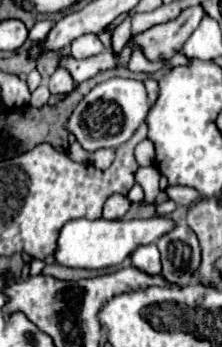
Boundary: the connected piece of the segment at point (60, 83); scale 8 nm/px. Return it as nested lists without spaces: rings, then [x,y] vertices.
[[[58,67],[58,69],[52,73],[48,87],[50,87],[50,93],[52,93],[52,95],[68,95],[68,93],[74,89],[74,81],[72,81],[70,71]]]

